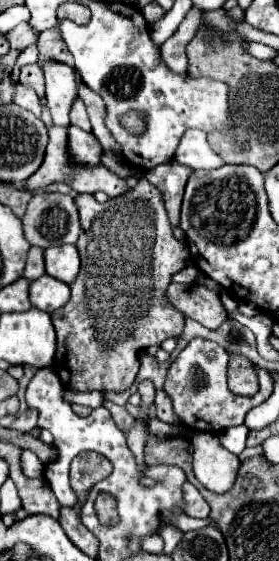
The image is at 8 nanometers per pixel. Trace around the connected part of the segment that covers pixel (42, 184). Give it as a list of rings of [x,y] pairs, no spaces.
[[[53,123],[47,125],[49,129],[49,145],[47,145],[47,153],[45,153],[45,161],[39,167],[39,171],[35,175],[31,175],[27,179],[27,189],[45,189],[51,183],[67,183],[71,189],[75,189],[77,193],[95,193],[95,191],[105,191],[109,197],[117,197],[123,195],[127,191],[127,185],[121,177],[117,177],[115,173],[111,173],[107,167],[85,167],[79,165],[71,159],[71,153],[67,153],[67,127],[55,127]]]

